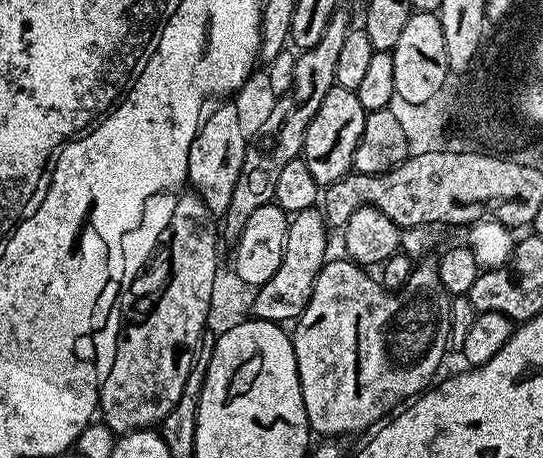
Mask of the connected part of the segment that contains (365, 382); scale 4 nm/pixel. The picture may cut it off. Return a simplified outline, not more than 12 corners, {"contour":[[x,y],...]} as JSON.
{"contour":[[327,259],[292,328],[311,433],[373,429],[451,347],[433,263]]}

